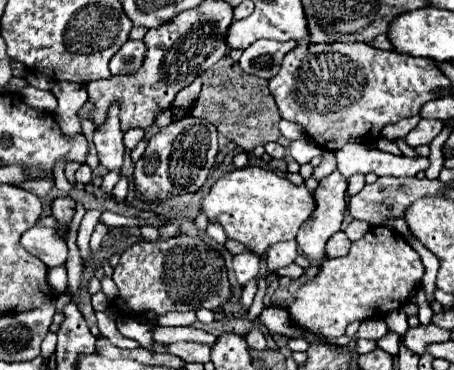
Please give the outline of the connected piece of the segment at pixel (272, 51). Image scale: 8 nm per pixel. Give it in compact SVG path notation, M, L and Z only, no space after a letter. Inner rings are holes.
M256 40L256 44L250 44L242 58L240 68L252 76L270 80L278 74L282 58L286 52L290 52L296 46L294 40L288 42L276 42L276 40Z

